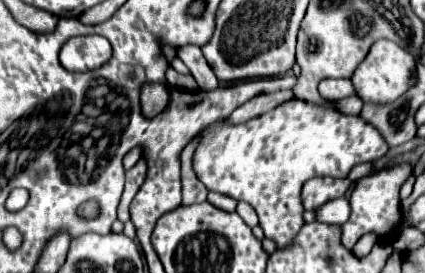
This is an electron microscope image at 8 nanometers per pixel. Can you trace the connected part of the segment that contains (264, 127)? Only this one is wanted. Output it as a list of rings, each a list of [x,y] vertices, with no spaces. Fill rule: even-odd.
[[[288,100],[278,108],[258,118],[252,118],[244,124],[230,126],[228,118],[222,118],[206,126],[198,136],[200,142],[192,156],[192,168],[196,178],[212,192],[220,192],[234,200],[248,202],[260,218],[264,236],[276,240],[278,248],[288,246],[294,234],[298,234],[298,230],[304,226],[300,190],[306,180],[314,176],[344,178],[356,164],[374,162],[388,152],[388,146],[380,136],[380,132],[368,122],[364,122],[360,116],[344,116],[332,108],[310,106],[302,100]]]

